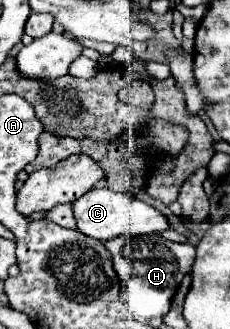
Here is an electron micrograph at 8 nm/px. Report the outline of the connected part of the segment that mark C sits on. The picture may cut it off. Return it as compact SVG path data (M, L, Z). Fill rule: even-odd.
M109 188L103 190L89 190L83 194L79 200L73 202L73 216L77 222L77 230L89 238L107 242L111 238L129 234L129 236L143 236L143 234L153 234L169 228L167 218L157 212L153 206L137 200L131 194L123 192L113 192Z

